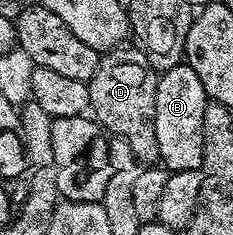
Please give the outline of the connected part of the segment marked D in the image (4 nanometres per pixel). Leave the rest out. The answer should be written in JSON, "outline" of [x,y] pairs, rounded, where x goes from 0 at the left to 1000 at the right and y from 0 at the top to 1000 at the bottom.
{"outline":[[[528,191],[485,217],[446,221],[433,234],[429,268],[416,281],[403,328],[382,336],[378,413],[382,447],[403,511],[489,587],[532,587],[575,638],[575,660],[622,685],[657,617],[665,574],[665,379],[682,332],[670,306],[631,260],[627,234],[601,204]]]}

